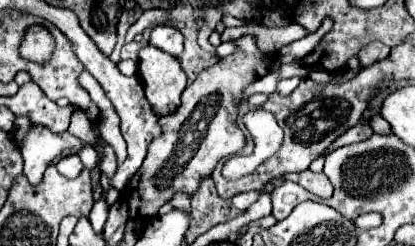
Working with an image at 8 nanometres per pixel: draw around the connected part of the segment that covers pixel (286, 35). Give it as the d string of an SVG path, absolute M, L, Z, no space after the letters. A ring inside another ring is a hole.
M247 24L241 28L225 28L225 32L221 34L221 42L229 42L229 40L237 40L241 36L251 34L257 40L257 46L263 54L277 54L277 50L281 50L281 46L287 46L299 38L303 38L307 32L303 26L297 24L287 24L281 28L267 28L263 24Z

